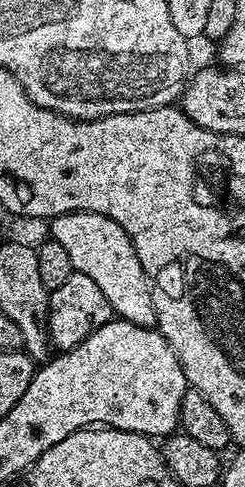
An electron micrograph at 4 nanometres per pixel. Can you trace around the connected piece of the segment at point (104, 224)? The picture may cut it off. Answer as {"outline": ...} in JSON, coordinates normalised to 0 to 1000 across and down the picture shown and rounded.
{"outline":[[[298,435],[208,448],[204,462],[212,462],[208,493],[253,499],[269,524],[286,524],[286,540],[306,559],[367,565],[367,573],[400,581],[400,591],[416,598],[416,606],[433,606],[478,653],[600,676],[633,669],[637,641],[620,585],[547,515],[547,499],[531,499],[498,464],[412,437]]]}

